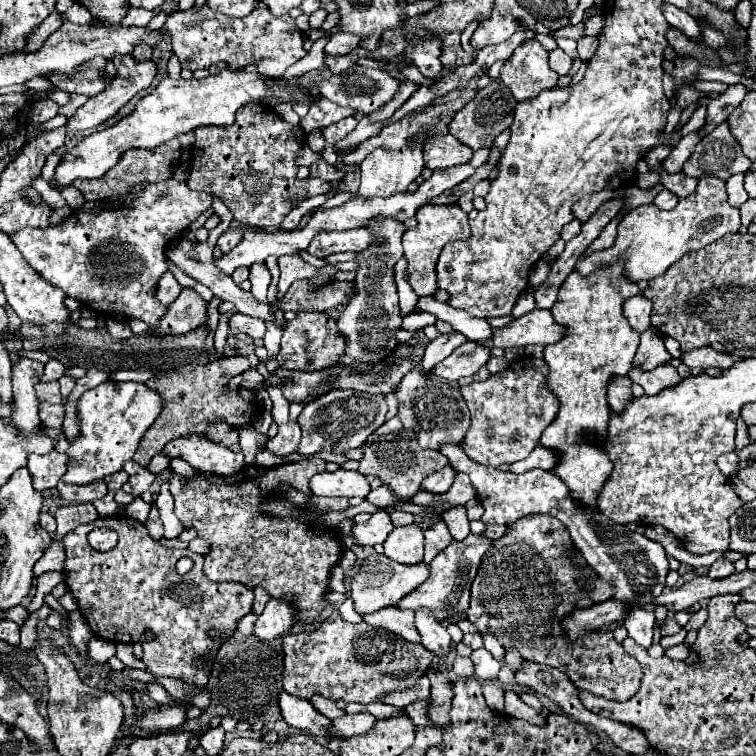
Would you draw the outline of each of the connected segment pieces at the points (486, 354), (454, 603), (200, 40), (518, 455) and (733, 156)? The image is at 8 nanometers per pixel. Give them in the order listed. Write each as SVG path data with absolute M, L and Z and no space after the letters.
M468 342L460 346L460 350L454 350L448 358L438 362L430 374L436 374L448 382L456 382L458 378L476 374L490 358L490 350L484 350L484 346L476 342Z
M470 534L464 542L452 542L444 552L440 552L440 556L436 556L428 568L430 568L430 576L416 588L412 590L408 596L404 596L396 606L400 610L420 610L426 608L432 612L432 616L442 622L446 618L452 618L460 612L468 610L468 602L470 602L470 584L478 572L480 560L486 554L486 550L492 546L490 538L484 536L476 536Z
M256 2L254 10L244 18L232 18L208 8L190 8L186 12L172 12L166 20L166 30L172 38L172 50L180 58L182 68L200 70L216 62L226 62L228 70L240 70L254 64L264 78L278 78L288 66L306 56L304 34L296 28L290 14L274 16L268 6Z
M542 358L514 360L510 368L492 374L484 382L472 382L460 388L462 398L470 410L472 424L460 442L460 448L470 460L486 466L500 466L524 460L538 444L540 434L552 424L558 402L546 386L548 368Z
M722 122L696 144L692 156L684 164L684 174L692 178L712 174L726 180L738 172L748 172L750 166L752 160L744 156L742 146L734 140L728 128L728 122Z

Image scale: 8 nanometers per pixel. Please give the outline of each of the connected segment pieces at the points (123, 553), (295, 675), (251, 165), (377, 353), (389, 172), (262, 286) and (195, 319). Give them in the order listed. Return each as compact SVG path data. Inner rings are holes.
M116 514L116 516L108 516L108 518L98 518L90 524L82 524L76 530L72 530L70 534L64 536L64 550L66 550L66 562L64 562L64 582L68 586L68 590L74 594L74 598L78 600L80 612L86 618L90 630L108 642L114 644L136 644L140 642L144 648L144 656L142 662L148 666L148 670L156 676L168 676L168 678L184 678L184 682L200 682L206 684L208 682L208 674L200 674L200 670L196 670L196 666L192 666L192 658L196 658L196 654L216 654L218 646L216 642L212 642L212 638L208 636L210 630L220 630L228 636L234 634L236 624L240 618L244 618L250 610L252 610L252 600L254 600L254 592L252 588L240 584L240 582L212 582L204 576L202 566L204 566L204 556L186 550L178 550L178 548L166 548L162 544L158 544L154 538L150 538L148 530L144 526L140 526L138 520L128 518L124 514ZM106 526L110 530L116 530L118 534L118 544L116 548L108 550L108 552L98 552L94 550L86 536L90 530ZM186 556L194 562L192 570L184 576L180 576L176 572L176 562ZM146 630L150 630L154 634L152 640L146 640Z
M332 610L314 632L286 634L282 638L282 650L282 684L286 692L304 700L312 694L322 694L330 700L358 704L376 702L380 694L388 690L400 690L416 684L426 674L434 658L434 654L424 646L404 642L404 638L384 628L374 628L366 622L344 622L338 610Z
M246 104L236 112L236 120L232 126L198 126L194 130L196 142L190 148L190 154L196 154L194 160L190 160L190 176L186 180L190 190L204 190L216 198L220 198L234 214L234 218L246 226L278 226L284 216L290 212L292 202L304 198L304 196L318 196L326 194L330 190L330 184L319 178L300 180L296 178L298 155L305 133L300 126L292 126L284 122L272 108Z
M372 218L364 224L364 228L370 230L372 246L362 250L356 258L358 270L354 278L356 296L346 304L346 308L336 318L336 326L346 342L344 354L338 360L338 366L348 368L352 374L364 374L362 368L352 368L352 364L364 364L364 366L376 366L378 362L386 360L396 346L400 344L394 334L402 328L400 308L398 308L398 292L394 284L394 264L402 258L400 240L406 230L404 222L394 218Z
M420 138L416 140L416 146L408 146L408 150L392 154L388 154L388 150L376 150L376 154L368 154L360 164L358 198L370 200L374 196L408 192L410 182L420 176L422 168L424 160Z
M254 262L250 266L250 282L252 282L252 294L258 302L266 302L266 290L270 284L270 272L264 262Z
M184 288L182 294L170 304L168 318L160 324L160 330L152 330L156 334L186 334L200 324L206 322L208 304L198 296L196 290Z

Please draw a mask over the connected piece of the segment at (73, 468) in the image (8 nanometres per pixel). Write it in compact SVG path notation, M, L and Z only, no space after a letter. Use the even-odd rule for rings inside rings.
M104 382L88 392L84 392L78 400L78 422L80 436L68 448L68 472L64 474L64 482L72 484L88 484L96 478L110 476L122 470L124 462L132 460L140 438L160 416L164 402L160 394L146 384L138 382Z

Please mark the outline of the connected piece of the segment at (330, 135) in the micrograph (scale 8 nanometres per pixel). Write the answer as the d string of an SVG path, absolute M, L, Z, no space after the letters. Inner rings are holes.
M346 118L346 120L342 120L342 122L338 122L338 124L332 124L332 126L328 126L328 128L324 128L322 130L322 136L324 136L324 140L326 142L330 142L330 144L336 144L338 140L342 140L348 132L352 132L354 128L356 128L356 120L354 118Z

